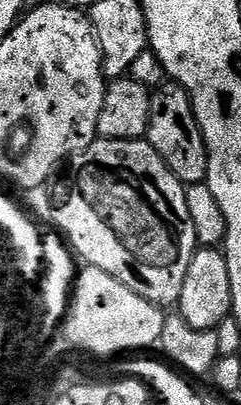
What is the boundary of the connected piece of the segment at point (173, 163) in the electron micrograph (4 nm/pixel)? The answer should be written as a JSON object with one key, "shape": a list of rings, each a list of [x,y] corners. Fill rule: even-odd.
{"shape":[[[167,81],[163,86],[154,88],[151,96],[149,129],[145,139],[183,184],[202,183],[206,180],[209,157],[205,137],[199,128],[189,93],[180,83]]]}

